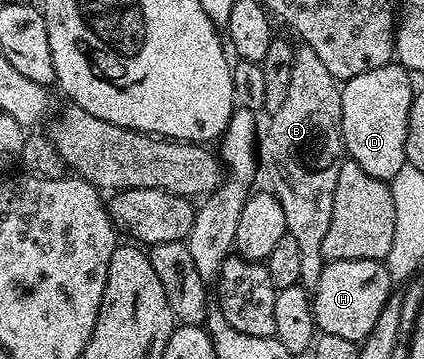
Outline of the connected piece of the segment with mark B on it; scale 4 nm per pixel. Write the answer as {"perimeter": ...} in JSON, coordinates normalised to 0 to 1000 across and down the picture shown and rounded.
{"perimeter":[[[708,125],[696,145],[691,212],[682,217],[682,267],[639,320],[639,354],[618,365],[606,396],[606,451],[630,482],[639,504],[637,526],[646,532],[651,557],[672,591],[677,649],[700,669],[710,699],[710,769],[705,794],[729,813],[748,802],[748,780],[757,780],[757,758],[767,721],[757,702],[757,677],[767,671],[767,646],[776,646],[776,613],[785,613],[785,535],[795,535],[795,490],[804,490],[804,457],[814,446],[809,412],[809,304],[804,301],[802,231],[757,178],[757,164],[738,134]]]}

